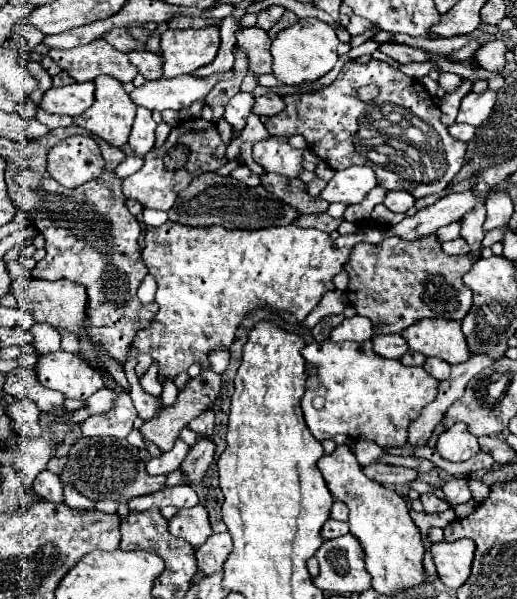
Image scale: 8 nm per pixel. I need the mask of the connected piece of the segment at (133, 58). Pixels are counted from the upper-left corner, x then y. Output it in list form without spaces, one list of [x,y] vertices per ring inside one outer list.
[[[129,50],[127,56],[129,56],[129,62],[131,62],[133,66],[137,66],[139,72],[141,72],[147,80],[159,80],[159,78],[163,76],[163,72],[161,72],[163,58],[151,54],[149,50]]]

